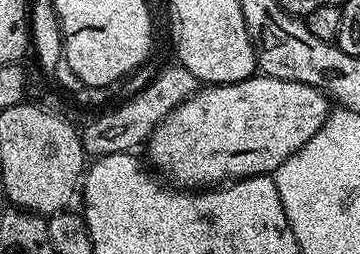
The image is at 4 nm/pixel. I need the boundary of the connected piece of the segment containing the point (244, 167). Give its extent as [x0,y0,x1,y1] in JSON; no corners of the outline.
[146,73,329,189]

